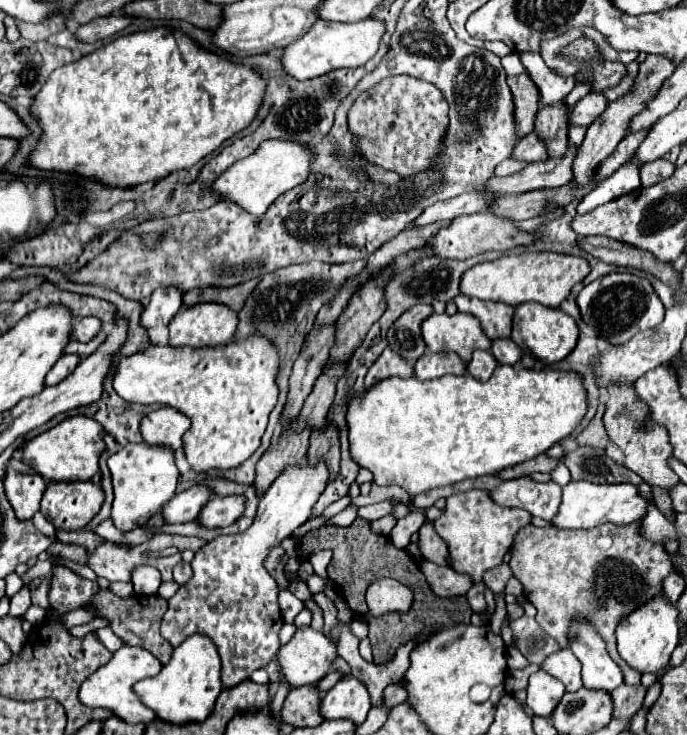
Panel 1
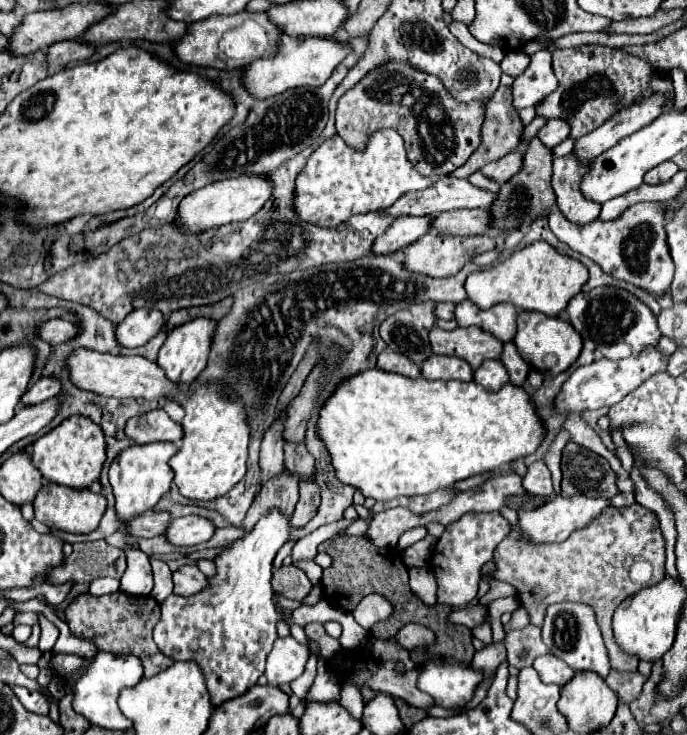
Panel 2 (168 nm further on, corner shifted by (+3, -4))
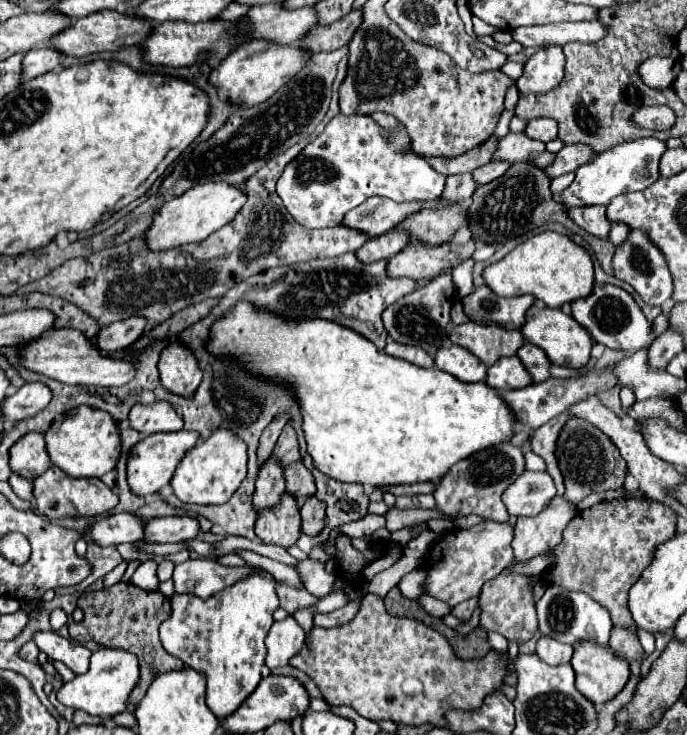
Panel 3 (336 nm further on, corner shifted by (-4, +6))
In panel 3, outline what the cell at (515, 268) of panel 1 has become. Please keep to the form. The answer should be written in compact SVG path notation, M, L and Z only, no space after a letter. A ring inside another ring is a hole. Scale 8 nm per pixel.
M545 231L533 235L525 243L519 243L499 263L489 265L483 271L485 285L499 297L535 295L547 307L561 307L579 297L587 297L593 289L593 261L589 253L573 243L569 237Z

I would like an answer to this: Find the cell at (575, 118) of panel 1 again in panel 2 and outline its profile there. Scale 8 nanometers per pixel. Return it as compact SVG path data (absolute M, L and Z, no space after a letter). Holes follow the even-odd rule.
M550 119L540 131L538 137L546 147L556 147L558 143L562 143L564 139L568 139L570 135L570 125L564 119Z

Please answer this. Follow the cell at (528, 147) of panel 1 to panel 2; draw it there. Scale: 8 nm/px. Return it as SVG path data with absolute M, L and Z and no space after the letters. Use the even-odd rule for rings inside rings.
M516 149L510 155L484 165L480 171L492 179L496 179L498 183L508 183L508 179L512 179L516 173L520 173L524 167L524 151Z

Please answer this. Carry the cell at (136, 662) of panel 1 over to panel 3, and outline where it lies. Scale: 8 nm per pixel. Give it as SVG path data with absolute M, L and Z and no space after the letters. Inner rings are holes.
M99 649L91 655L89 671L83 675L75 675L73 681L67 681L57 691L57 701L71 709L81 709L91 715L117 715L125 711L127 697L131 693L131 687L139 681L139 663L135 661L135 655L123 651L123 649Z

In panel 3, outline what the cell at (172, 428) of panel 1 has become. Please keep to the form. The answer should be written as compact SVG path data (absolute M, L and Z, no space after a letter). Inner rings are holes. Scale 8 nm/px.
M155 401L151 405L137 403L129 413L129 423L133 429L145 435L183 429L183 419L175 413L171 403L167 401Z

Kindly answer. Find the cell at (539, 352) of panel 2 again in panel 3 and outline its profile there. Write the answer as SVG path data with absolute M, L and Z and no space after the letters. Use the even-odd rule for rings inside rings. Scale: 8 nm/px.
M533 305L527 311L527 323L521 329L525 341L541 347L547 357L551 359L553 365L563 365L563 367L571 367L571 369L581 369L587 365L589 355L591 355L591 335L571 317L565 315L561 309L551 309L551 307L541 307L541 305Z

